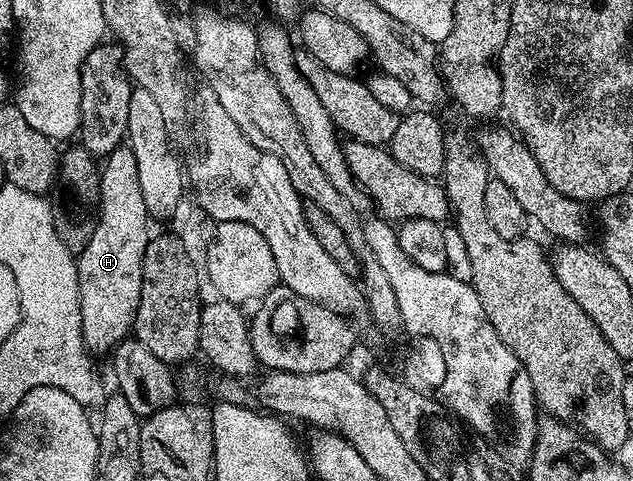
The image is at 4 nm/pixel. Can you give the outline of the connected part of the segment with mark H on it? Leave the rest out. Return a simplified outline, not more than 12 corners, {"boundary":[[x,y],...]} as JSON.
{"boundary":[[132,149],[104,156],[76,256],[83,341],[132,332],[151,218]]}

